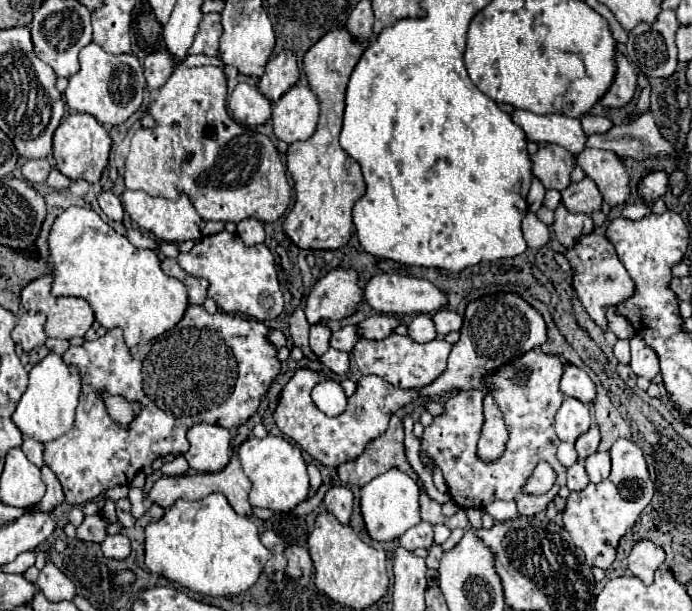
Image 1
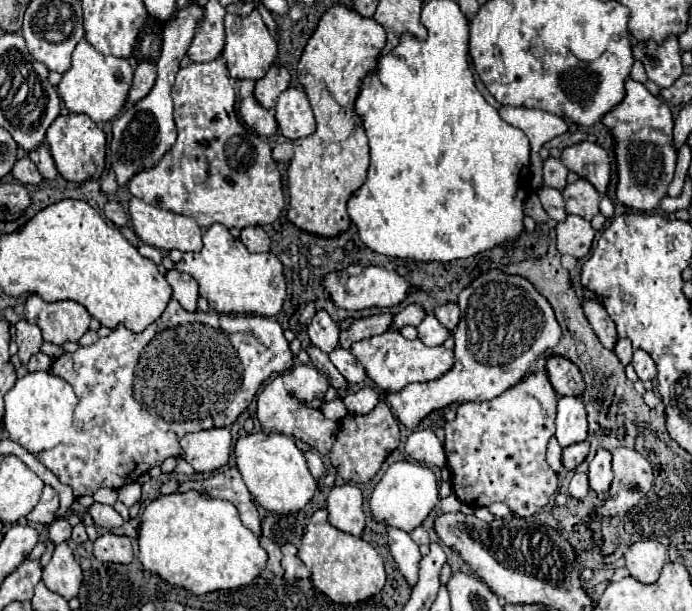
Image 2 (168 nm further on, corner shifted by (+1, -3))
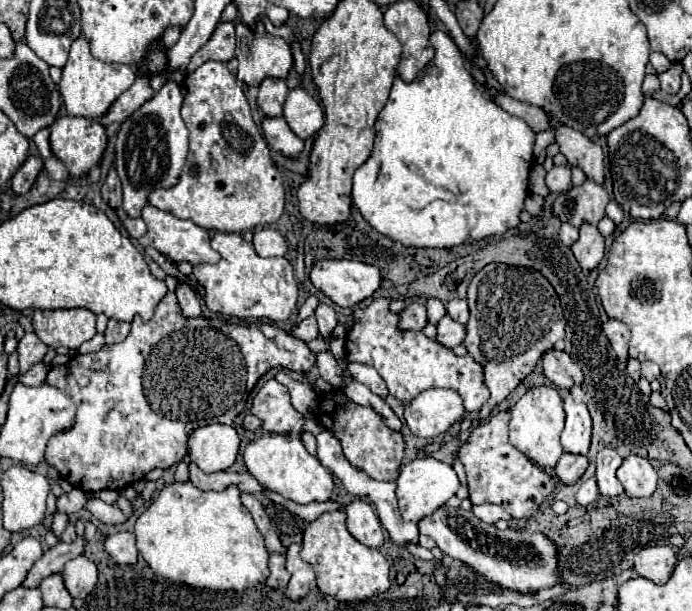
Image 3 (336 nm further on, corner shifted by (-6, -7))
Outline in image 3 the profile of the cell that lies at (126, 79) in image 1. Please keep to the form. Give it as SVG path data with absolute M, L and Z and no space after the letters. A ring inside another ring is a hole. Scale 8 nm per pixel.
M85 36L73 40L69 60L63 66L63 78L59 82L61 100L69 116L85 116L85 118L99 118L103 116L111 104L135 82L135 72L127 64L105 64L91 56L89 44Z

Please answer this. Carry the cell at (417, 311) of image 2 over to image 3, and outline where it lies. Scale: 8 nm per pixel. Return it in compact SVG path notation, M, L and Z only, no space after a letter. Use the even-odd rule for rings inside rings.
M437 298L427 300L427 316L429 316L431 324L437 324L445 314L447 314L447 310L445 310L445 304L441 300L437 300Z

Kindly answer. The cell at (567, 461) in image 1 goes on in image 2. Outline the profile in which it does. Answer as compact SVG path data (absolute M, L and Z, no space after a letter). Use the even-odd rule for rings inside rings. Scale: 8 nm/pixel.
M550 438L548 442L548 464L554 472L562 474L564 472L564 466L562 466L562 446L558 444L556 438Z

